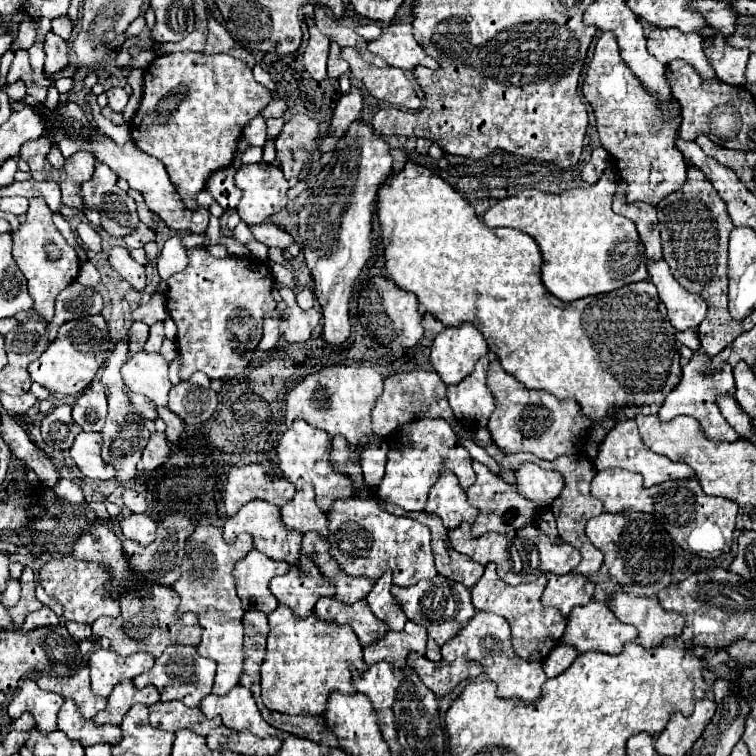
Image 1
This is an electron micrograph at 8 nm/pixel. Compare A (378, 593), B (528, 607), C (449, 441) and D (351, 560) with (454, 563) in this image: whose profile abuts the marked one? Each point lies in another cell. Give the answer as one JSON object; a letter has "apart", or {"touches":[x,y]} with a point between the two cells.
{"A":"apart","B":{"touches":[480,578]},"C":{"touches":[414,510]},"D":{"touches":[430,539]}}

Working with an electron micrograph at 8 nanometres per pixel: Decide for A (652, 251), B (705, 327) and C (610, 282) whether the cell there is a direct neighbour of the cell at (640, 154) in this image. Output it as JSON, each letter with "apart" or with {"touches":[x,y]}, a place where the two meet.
{"A":{"touches":[635,201]},"B":{"touches":[678,188]},"C":{"touches":[616,170]}}

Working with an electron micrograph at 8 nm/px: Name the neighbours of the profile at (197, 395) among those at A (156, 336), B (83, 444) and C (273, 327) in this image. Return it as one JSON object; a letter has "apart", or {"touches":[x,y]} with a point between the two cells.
{"A":"apart","B":"apart","C":"apart"}

